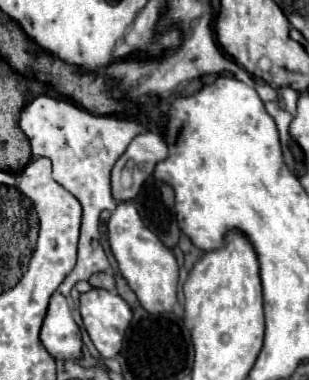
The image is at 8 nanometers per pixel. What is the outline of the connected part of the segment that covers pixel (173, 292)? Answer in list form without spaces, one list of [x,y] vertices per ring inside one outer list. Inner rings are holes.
[[[118,203],[118,207],[112,211],[108,219],[108,239],[112,253],[118,261],[120,273],[128,281],[130,289],[136,293],[140,305],[152,313],[172,313],[178,303],[178,277],[180,267],[174,251],[166,247],[140,219],[136,207],[132,203]]]

